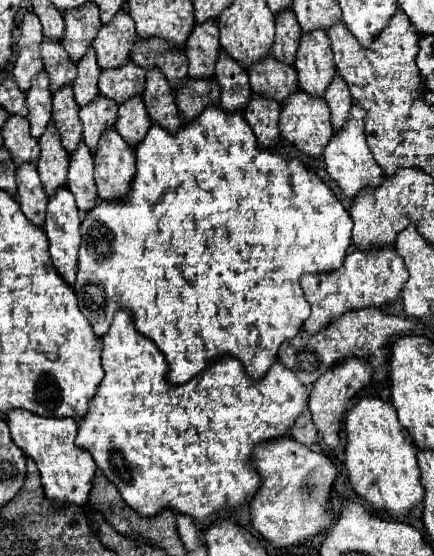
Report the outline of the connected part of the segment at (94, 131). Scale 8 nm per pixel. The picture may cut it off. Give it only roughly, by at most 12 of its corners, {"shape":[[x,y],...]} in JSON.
{"shape":[[102,95],[80,109],[84,143],[96,153],[100,135],[114,127],[118,105]]}

